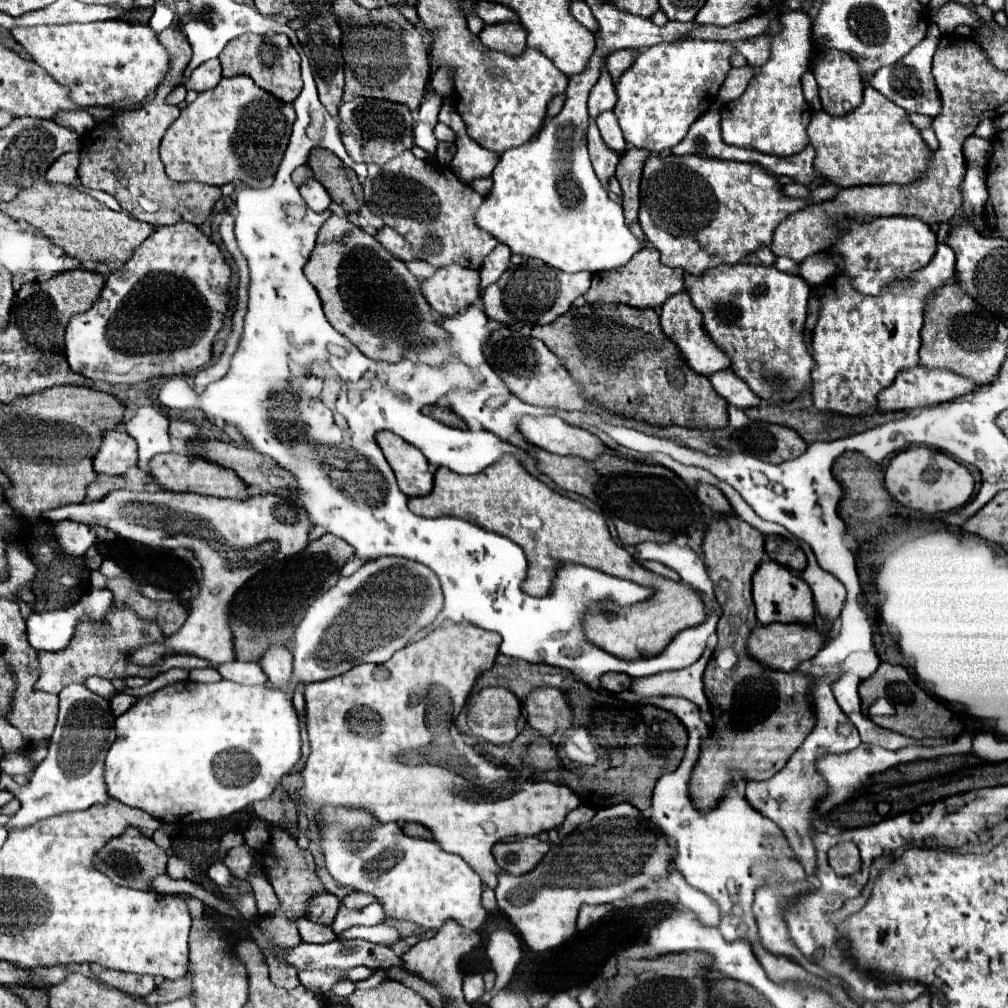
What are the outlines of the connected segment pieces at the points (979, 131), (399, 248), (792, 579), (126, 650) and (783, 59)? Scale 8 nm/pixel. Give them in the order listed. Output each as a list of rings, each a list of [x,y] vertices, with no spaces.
[[[984,119],[975,129],[974,134],[979,137],[987,137],[987,139],[991,139],[994,137],[996,133],[996,128],[994,126],[993,120]]]
[[[381,227],[375,233],[375,239],[397,259],[403,261],[413,261],[413,253],[409,251],[409,243],[405,243],[405,239],[401,239],[401,235],[397,235],[397,231],[393,231],[391,227]]]
[[[777,561],[761,563],[753,575],[753,601],[757,607],[757,619],[761,625],[769,623],[811,623],[815,615],[813,607],[813,593],[809,585],[793,575],[787,567],[779,565]]]
[[[113,605],[109,609],[109,615],[105,615],[101,623],[93,623],[89,619],[83,619],[77,625],[75,635],[73,635],[73,639],[69,641],[69,645],[65,649],[61,649],[61,651],[37,651],[39,681],[35,683],[35,687],[41,689],[41,691],[47,691],[47,693],[59,693],[63,687],[67,687],[71,683],[85,683],[93,675],[107,677],[107,679],[127,679],[127,677],[153,679],[155,675],[163,673],[163,671],[169,671],[173,667],[201,669],[201,667],[211,665],[211,663],[205,663],[205,659],[201,659],[201,657],[185,655],[185,653],[183,655],[181,653],[167,655],[157,665],[147,665],[147,667],[137,665],[129,657],[135,649],[145,647],[149,643],[157,643],[157,641],[165,641],[165,635],[163,635],[157,621],[141,619],[135,611],[131,611],[127,607]]]
[[[793,11],[781,15],[781,35],[773,39],[773,51],[769,61],[761,67],[745,93],[721,107],[721,137],[727,145],[757,149],[763,153],[787,157],[795,149],[809,145],[807,125],[811,119],[811,107],[801,91],[801,75],[809,69],[811,57],[811,19],[805,11]]]

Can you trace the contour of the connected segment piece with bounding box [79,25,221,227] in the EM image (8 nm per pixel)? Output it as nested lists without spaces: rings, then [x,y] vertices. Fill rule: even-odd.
[[[179,25],[161,31],[159,39],[171,57],[171,67],[157,89],[155,99],[145,101],[133,111],[115,111],[113,117],[97,123],[95,129],[83,135],[79,151],[79,179],[83,187],[101,189],[113,195],[123,211],[149,225],[173,225],[179,219],[201,225],[219,201],[221,189],[203,183],[175,183],[165,175],[163,163],[159,159],[161,137],[179,117],[179,107],[167,105],[165,99],[177,85],[183,83],[183,71],[191,59],[191,45]]]

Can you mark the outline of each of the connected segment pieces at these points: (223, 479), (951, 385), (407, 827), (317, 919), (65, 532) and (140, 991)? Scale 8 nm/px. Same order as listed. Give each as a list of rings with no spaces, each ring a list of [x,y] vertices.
[[[163,453],[151,461],[151,475],[157,479],[161,487],[175,493],[199,493],[199,495],[213,495],[213,497],[231,497],[231,499],[247,499],[247,485],[239,479],[233,469],[225,469],[217,463],[207,459],[187,457],[179,453]]]
[[[917,365],[913,369],[897,373],[895,381],[889,385],[889,389],[883,389],[879,393],[879,409],[881,411],[905,411],[905,409],[917,409],[927,405],[937,405],[943,401],[953,401],[957,397],[963,397],[967,393],[977,391],[973,381],[951,373],[947,369],[927,369],[923,365]]]
[[[405,823],[405,825],[403,825],[403,831],[405,831],[407,835],[413,835],[413,837],[431,839],[431,831],[429,831],[425,825],[421,825],[421,823]]]
[[[323,891],[323,893],[317,893],[313,895],[309,901],[307,901],[307,909],[305,909],[305,917],[313,923],[321,923],[321,925],[331,925],[337,911],[339,911],[339,905],[341,901],[329,893],[329,891]]]
[[[73,521],[55,523],[53,533],[55,533],[57,542],[65,553],[75,553],[77,551],[77,553],[83,555],[83,551],[87,551],[97,541],[95,531],[91,527],[81,525],[81,523],[73,523]]]
[[[91,965],[91,973],[101,983],[115,987],[115,989],[121,989],[121,991],[133,995],[133,997],[145,997],[147,993],[151,993],[155,989],[153,977],[123,973],[123,971],[107,969],[107,967],[101,967],[101,965]]]

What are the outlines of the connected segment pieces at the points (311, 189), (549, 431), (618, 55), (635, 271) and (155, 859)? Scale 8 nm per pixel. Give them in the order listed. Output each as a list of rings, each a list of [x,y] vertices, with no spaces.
[[[307,179],[307,181],[299,187],[299,191],[301,191],[305,203],[307,203],[313,211],[317,211],[317,213],[325,211],[325,209],[331,205],[329,193],[327,193],[325,187],[321,187],[321,183],[317,183],[315,179]]]
[[[555,415],[523,417],[519,421],[521,435],[535,447],[557,455],[573,455],[595,461],[607,451],[607,445],[585,429],[573,427]]]
[[[615,51],[609,55],[607,67],[609,67],[613,81],[617,81],[633,65],[635,57],[637,57],[637,51]]]
[[[641,249],[633,259],[625,265],[619,267],[617,271],[601,271],[593,275],[589,291],[583,295],[587,303],[623,303],[631,307],[661,307],[665,299],[671,295],[683,291],[683,273],[679,269],[671,269],[659,261],[659,251],[657,249]]]
[[[129,827],[121,837],[109,841],[97,855],[95,855],[95,867],[103,871],[113,883],[131,887],[131,889],[147,889],[149,883],[157,877],[163,875],[167,869],[167,853],[157,847],[149,837],[145,837],[139,829]]]

